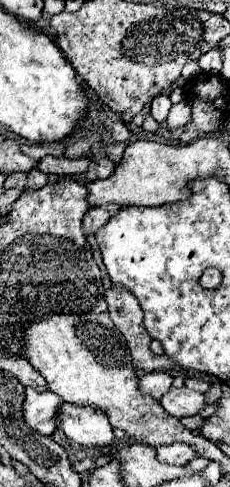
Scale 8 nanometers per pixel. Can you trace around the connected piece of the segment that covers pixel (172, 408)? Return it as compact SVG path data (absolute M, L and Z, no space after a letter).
M187 386L183 388L171 388L167 392L167 396L163 396L161 406L165 408L165 412L169 416L175 418L183 418L183 416L195 416L199 414L203 408L207 408L207 398L203 392L197 390L189 390Z

